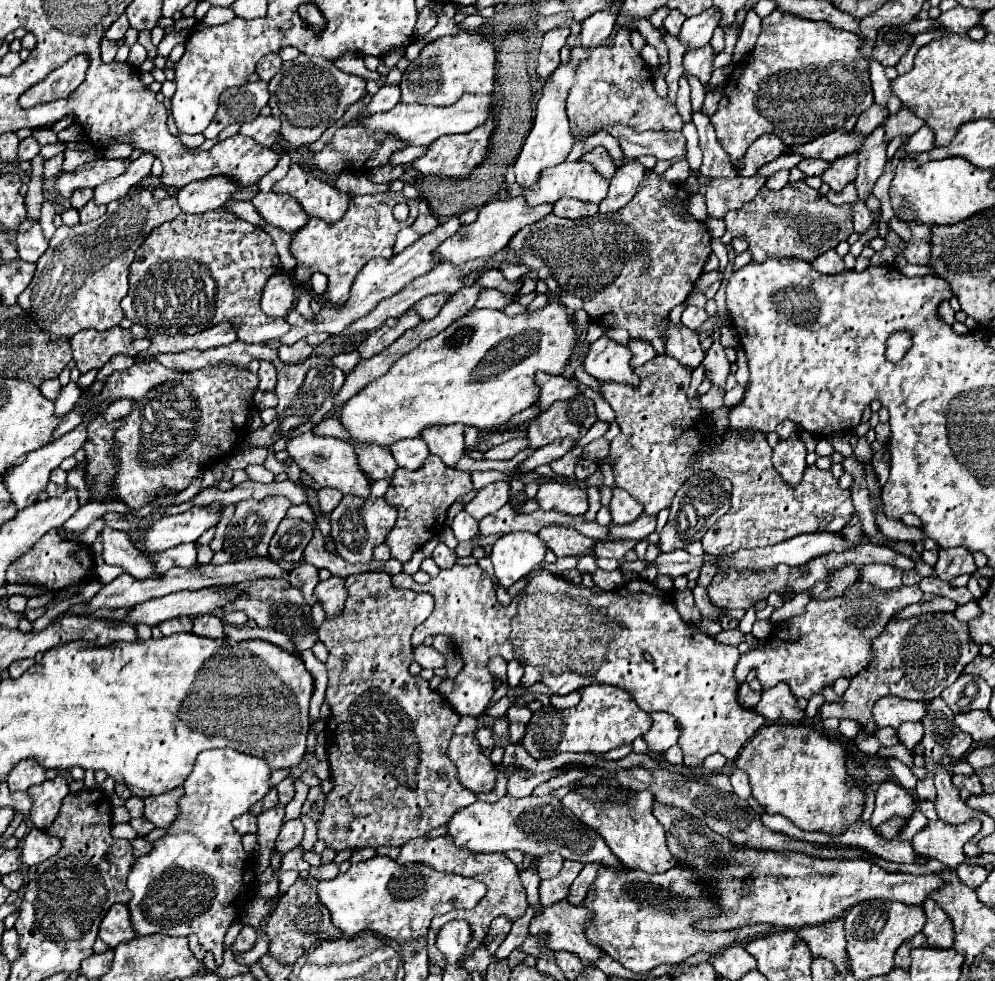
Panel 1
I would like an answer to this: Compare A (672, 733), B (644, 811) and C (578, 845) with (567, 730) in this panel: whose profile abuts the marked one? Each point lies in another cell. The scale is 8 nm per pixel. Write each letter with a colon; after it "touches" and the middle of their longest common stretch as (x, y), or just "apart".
A: touches (650, 726)
B: apart
C: apart

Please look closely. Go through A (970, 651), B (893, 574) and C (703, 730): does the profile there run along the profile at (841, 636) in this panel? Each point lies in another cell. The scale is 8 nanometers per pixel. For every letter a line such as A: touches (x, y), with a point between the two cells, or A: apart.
A: touches (870, 648)
B: touches (879, 588)
C: touches (734, 670)

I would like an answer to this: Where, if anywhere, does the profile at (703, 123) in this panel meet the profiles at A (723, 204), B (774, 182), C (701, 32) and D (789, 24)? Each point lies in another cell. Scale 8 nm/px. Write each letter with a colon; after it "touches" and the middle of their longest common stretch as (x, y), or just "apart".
A: touches (723, 176)
B: apart
C: apart
D: touches (721, 145)

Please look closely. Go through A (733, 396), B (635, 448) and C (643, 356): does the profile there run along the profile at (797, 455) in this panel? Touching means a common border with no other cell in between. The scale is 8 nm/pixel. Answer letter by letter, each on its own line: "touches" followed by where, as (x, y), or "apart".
A: apart
B: touches (782, 476)
C: apart

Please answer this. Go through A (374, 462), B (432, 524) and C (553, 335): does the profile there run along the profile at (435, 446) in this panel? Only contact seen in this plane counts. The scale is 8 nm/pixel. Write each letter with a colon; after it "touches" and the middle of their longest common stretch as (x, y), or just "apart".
A: apart
B: touches (441, 460)
C: touches (440, 425)

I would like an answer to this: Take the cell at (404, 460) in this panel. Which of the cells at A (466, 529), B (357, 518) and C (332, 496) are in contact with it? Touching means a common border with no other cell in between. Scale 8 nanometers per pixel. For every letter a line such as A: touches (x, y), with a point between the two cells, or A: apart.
A: apart
B: apart
C: apart

